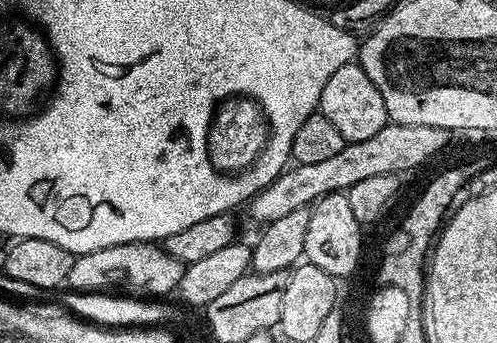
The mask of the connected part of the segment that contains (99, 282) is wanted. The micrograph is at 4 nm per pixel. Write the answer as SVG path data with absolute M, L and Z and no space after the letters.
M141 236L138 239L121 240L120 242L108 243L104 246L96 246L87 252L77 253L71 259L68 270L64 277L66 288L75 293L109 293L111 290L128 290L124 288L143 288L143 293L170 292L181 285L186 273L187 261L179 254L167 247L165 239L156 236Z

